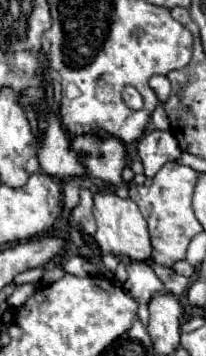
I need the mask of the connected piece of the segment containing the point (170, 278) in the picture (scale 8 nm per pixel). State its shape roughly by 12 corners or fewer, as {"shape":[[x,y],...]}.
{"shape":[[152,263],[154,273],[164,283],[164,291],[178,297],[190,279],[172,267]]}

